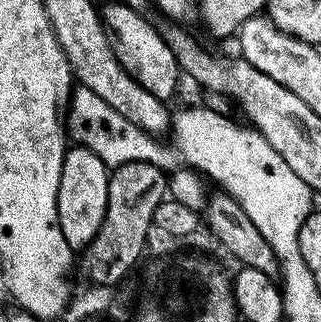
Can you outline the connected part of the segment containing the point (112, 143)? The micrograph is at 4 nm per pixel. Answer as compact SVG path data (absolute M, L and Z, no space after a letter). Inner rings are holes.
M77 84L74 87L73 93L70 93L70 107L68 113L66 112L66 131L69 135L69 138L79 146L84 146L96 154L100 159L106 164L110 169L118 168L124 164L132 162L148 162L158 166L163 171L171 171L177 168L179 164L179 154L177 150L170 145L167 145L165 148L157 138L154 138L149 133L144 132L136 124L130 124L130 122L122 115L110 108L107 103L102 101L96 93L93 93L92 90L88 87Z

